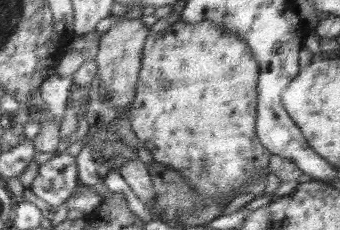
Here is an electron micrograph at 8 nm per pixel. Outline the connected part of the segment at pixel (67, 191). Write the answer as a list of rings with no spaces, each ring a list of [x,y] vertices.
[[[63,151],[41,166],[31,189],[53,208],[63,206],[76,192],[77,171],[75,156]]]

